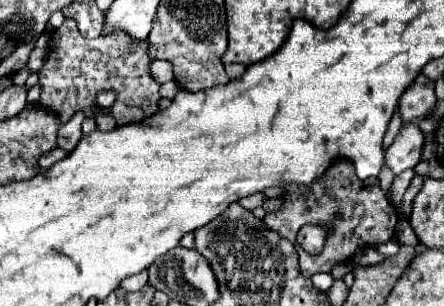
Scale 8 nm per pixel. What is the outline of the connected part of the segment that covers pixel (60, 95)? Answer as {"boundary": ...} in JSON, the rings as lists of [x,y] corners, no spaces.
{"boundary":[[[65,20],[63,26],[55,30],[49,56],[39,72],[41,104],[55,112],[61,122],[67,122],[75,112],[83,112],[87,118],[93,118],[97,92],[113,90],[117,98],[111,106],[111,116],[117,126],[145,120],[157,112],[159,102],[159,84],[149,74],[149,62],[145,44],[127,44],[127,36],[111,36],[111,42],[103,36],[87,40],[79,34],[75,22]]]}

